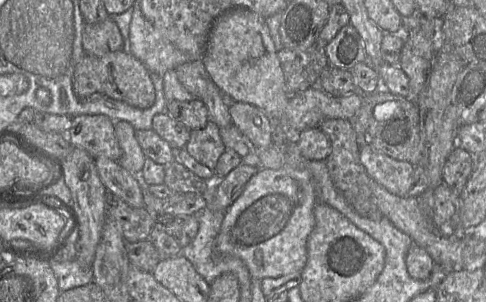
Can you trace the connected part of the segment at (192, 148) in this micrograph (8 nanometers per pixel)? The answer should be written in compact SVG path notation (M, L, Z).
M209 120L202 129L193 129L187 142L186 151L200 164L212 171L218 159L227 149L220 137L220 128L215 122Z

